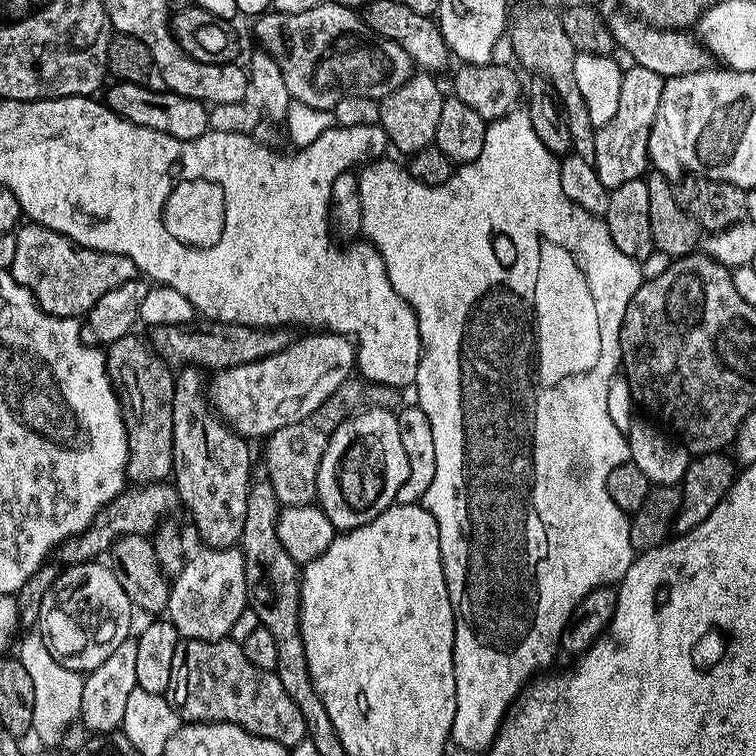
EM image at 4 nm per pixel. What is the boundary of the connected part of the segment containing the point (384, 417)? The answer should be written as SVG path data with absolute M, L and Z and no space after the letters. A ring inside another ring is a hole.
M371 408L354 414L346 422L342 422L338 430L334 430L328 436L328 445L322 454L322 462L318 466L315 503L340 532L349 532L352 528L366 526L366 522L374 522L378 514L382 514L396 503L398 486L406 482L408 473L406 450L402 450L402 438L398 434L396 418L395 411Z

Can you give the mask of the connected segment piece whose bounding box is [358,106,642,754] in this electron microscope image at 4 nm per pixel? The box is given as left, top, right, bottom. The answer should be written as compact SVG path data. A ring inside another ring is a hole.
M516 106L511 112L508 112L499 120L491 121L486 130L486 142L482 146L482 154L478 154L478 158L474 162L459 165L453 171L452 177L446 182L442 182L442 186L426 186L414 179L403 163L395 164L394 161L388 159L380 158L375 162L365 163L359 169L358 179L360 182L360 197L362 198L362 232L366 237L367 243L373 244L378 250L378 254L386 266L386 274L388 275L390 286L405 302L412 306L418 318L420 347L422 351L420 353L420 365L418 366L414 391L416 391L417 398L420 399L417 400L419 408L424 411L426 418L430 418L430 426L434 434L434 458L438 458L438 466L434 470L434 482L430 482L430 490L426 490L422 504L434 518L434 522L438 522L440 557L442 558L450 602L454 610L454 682L456 683L456 709L454 710L454 722L452 723L450 740L453 745L457 744L464 752L480 752L480 754L484 754L487 753L488 749L492 747L493 742L495 742L497 734L500 733L500 725L504 723L506 717L509 715L510 709L515 705L525 685L537 673L544 670L539 670L539 668L546 667L555 656L558 656L560 635L568 624L568 619L574 610L574 606L578 606L578 602L582 602L582 598L586 598L586 594L590 594L590 590L619 585L620 581L624 579L626 570L630 570L634 559L634 553L630 546L630 526L632 522L629 513L618 510L618 506L614 506L614 502L610 502L610 494L606 490L606 478L610 478L610 470L614 470L614 466L627 464L632 459L627 435L620 432L618 426L614 426L613 420L610 419L610 413L606 410L606 390L610 386L612 379L618 375L618 369L621 367L620 331L622 330L622 322L626 314L626 306L630 306L630 298L640 289L642 283L640 265L637 261L626 258L626 254L622 254L622 250L618 250L618 246L614 246L614 238L610 238L610 230L601 217L591 216L586 210L582 210L574 202L570 202L570 198L566 198L566 194L562 194L562 178L560 177L560 162L557 153L546 150L546 146L542 146L542 141L539 140L538 134L534 134L534 126L530 122L530 114L523 107Z

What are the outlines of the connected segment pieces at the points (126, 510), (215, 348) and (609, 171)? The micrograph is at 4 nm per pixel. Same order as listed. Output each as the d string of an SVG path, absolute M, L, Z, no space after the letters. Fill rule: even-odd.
M161 482L125 487L124 491L116 495L108 504L102 505L84 532L78 536L71 536L70 539L59 544L54 552L55 559L64 566L95 561L103 557L120 536L138 534L151 537L167 517L164 515L174 511L175 508L178 508L178 497L171 483Z
M197 319L183 326L158 326L151 329L150 343L170 366L195 366L201 370L219 370L258 362L270 354L278 354L292 345L293 333L287 327L251 328L232 320Z
M633 63L631 67L624 68L618 111L610 122L606 122L606 126L596 129L594 155L590 158L596 166L598 178L602 178L602 186L610 190L622 186L622 182L641 179L649 171L650 130L658 114L658 102L662 102L665 77L654 74L654 70L646 70L646 66L638 63Z

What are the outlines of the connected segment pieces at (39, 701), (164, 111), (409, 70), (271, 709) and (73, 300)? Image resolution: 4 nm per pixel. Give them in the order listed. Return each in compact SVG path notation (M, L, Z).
M28 630L24 641L20 644L18 658L22 666L26 666L26 674L30 674L30 682L34 682L34 718L32 719L32 732L44 744L56 744L64 736L64 731L80 719L82 706L82 686L84 676L74 670L66 670L50 654L44 644L44 637L39 631Z
M125 80L112 82L107 85L102 100L115 116L121 116L123 120L134 122L138 126L146 126L150 130L158 130L162 134L170 134L170 138L193 140L210 131L209 105L205 101L152 87L148 84L131 84Z
M321 2L314 10L286 14L269 10L255 17L259 47L274 57L295 103L330 110L344 96L383 100L414 75L410 54L381 36L368 31L363 19L342 2Z
M232 638L222 640L181 639L180 645L174 650L170 703L180 715L181 721L202 724L237 724L238 727L247 730L251 736L273 740L289 750L298 746L298 742L306 739L302 714L298 714L298 706L294 706L290 694L286 694L282 682L278 682L275 671L267 672L254 666L254 662L246 658L243 647L237 641L235 644Z
M25 223L15 229L15 234L14 262L10 269L12 277L16 283L30 290L39 308L51 316L83 317L91 312L102 294L110 294L114 286L137 279L138 269L130 258L83 248L41 224Z

